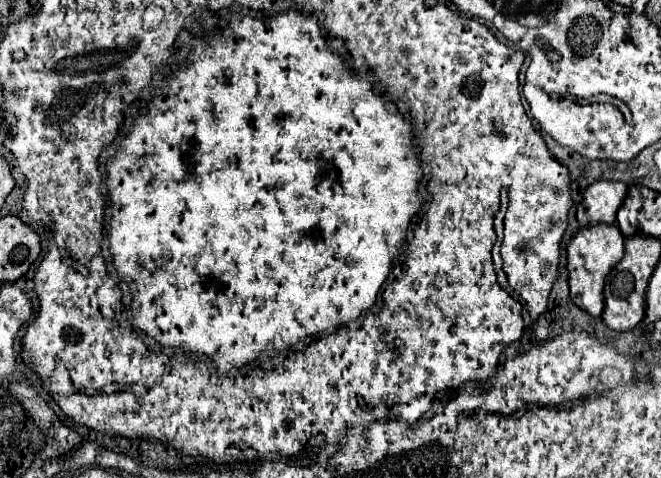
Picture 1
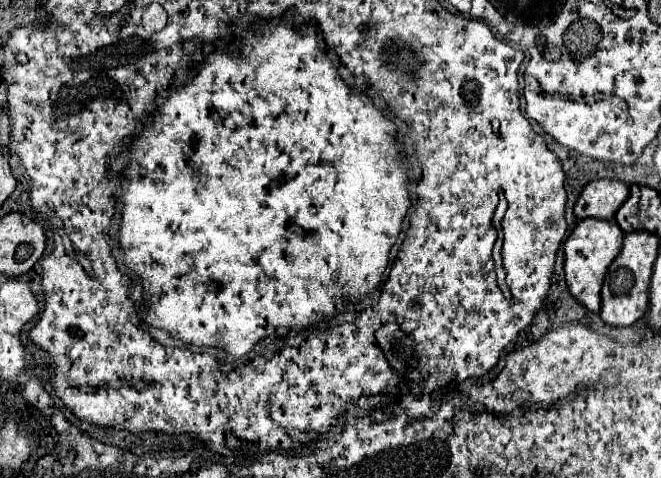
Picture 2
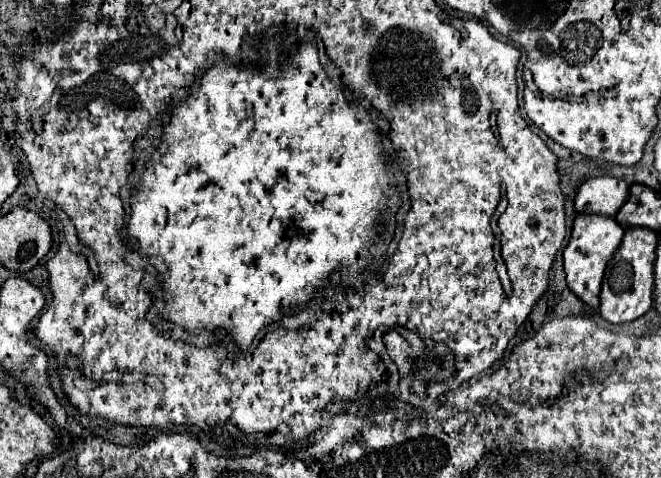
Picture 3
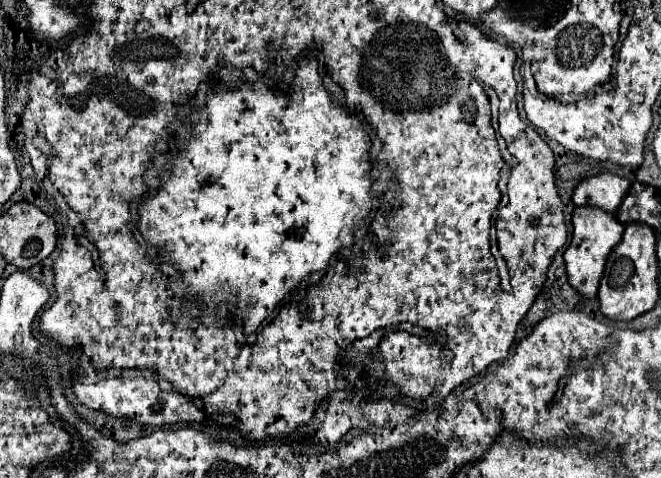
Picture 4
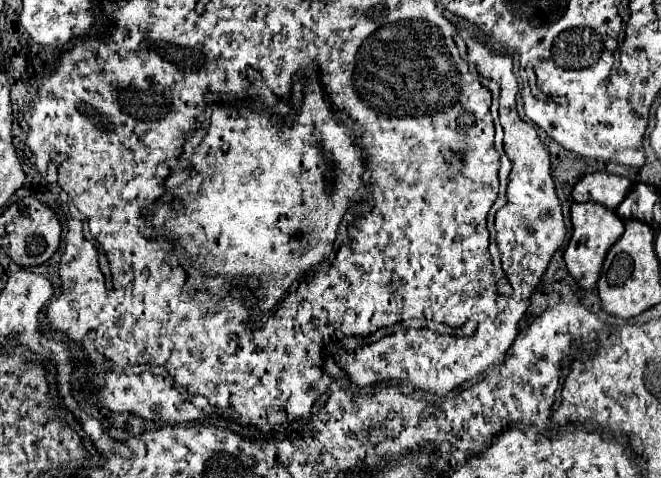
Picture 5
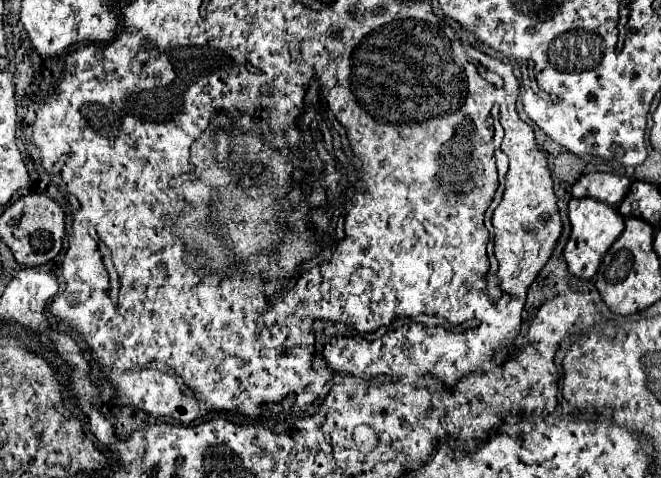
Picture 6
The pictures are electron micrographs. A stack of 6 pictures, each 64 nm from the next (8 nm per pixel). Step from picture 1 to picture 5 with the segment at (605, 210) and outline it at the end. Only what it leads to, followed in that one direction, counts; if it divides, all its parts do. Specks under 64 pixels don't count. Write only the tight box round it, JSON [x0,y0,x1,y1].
[572,172,632,210]

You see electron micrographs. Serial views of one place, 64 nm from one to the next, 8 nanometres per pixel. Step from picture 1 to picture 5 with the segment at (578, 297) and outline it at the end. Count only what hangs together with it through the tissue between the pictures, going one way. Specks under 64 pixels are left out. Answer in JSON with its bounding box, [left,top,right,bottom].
[564,202,624,290]

